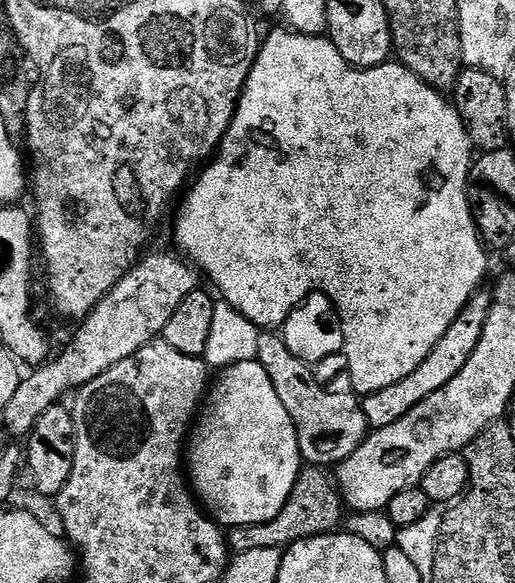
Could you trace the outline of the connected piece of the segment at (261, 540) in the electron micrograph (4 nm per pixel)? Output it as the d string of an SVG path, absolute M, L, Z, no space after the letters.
M324 466L301 467L300 476L294 482L294 490L282 506L278 518L270 518L270 522L238 526L227 533L228 547L233 553L246 550L281 550L299 540L309 540L315 536L326 536L341 527L340 519L346 513L346 505L340 496L339 487L333 473Z

